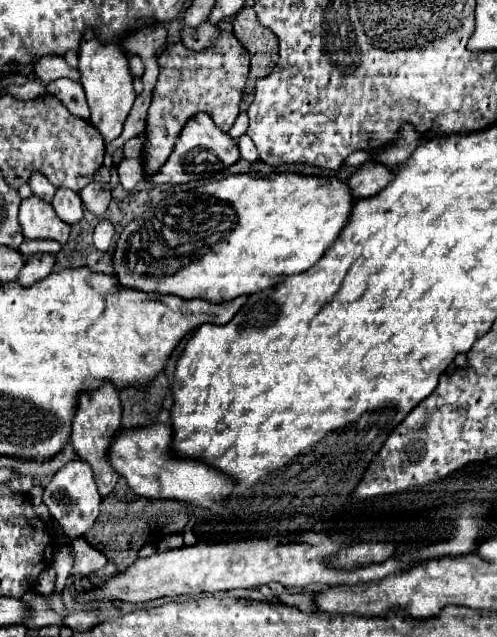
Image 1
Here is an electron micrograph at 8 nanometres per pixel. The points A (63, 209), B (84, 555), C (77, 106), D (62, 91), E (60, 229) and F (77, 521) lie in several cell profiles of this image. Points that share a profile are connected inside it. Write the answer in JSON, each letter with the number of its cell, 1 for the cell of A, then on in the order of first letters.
{"A":1,"B":2,"C":3,"D":3,"E":4,"F":5}

